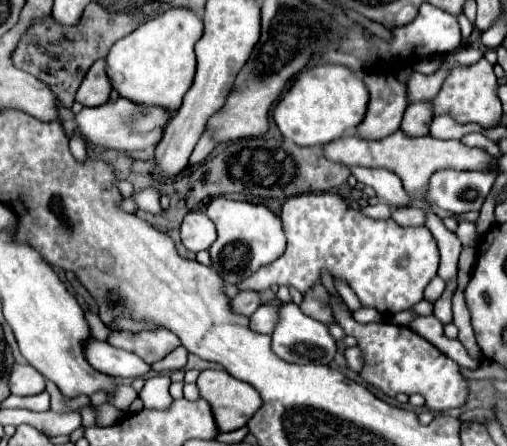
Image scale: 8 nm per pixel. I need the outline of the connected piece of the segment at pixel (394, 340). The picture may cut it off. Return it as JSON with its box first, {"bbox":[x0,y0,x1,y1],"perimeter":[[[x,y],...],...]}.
{"bbox":[329,294,469,412],"perimeter":[[[329,294],[329,306],[333,310],[335,322],[343,328],[343,332],[357,340],[357,348],[363,356],[363,368],[359,376],[367,384],[379,388],[387,396],[397,396],[399,392],[409,396],[421,394],[425,398],[425,406],[437,412],[465,404],[469,394],[469,380],[461,374],[457,362],[453,362],[423,336],[409,330],[407,326],[397,324],[361,324],[353,318],[351,310],[341,300],[333,298],[333,294]]]}

